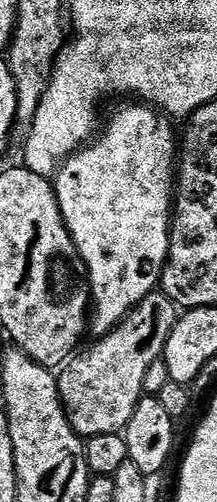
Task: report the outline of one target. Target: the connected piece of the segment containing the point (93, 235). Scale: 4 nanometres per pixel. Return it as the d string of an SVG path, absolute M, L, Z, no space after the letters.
M131 103L120 107L113 114L112 118L107 122L102 136L100 134L98 139L95 139L79 151L75 151L65 162L61 163L52 182L54 195L58 197L58 207L62 213L62 219L66 221L68 232L72 236L72 240L86 265L92 299L92 313L88 318L88 326L91 331L95 330L95 335L98 336L107 334L110 330L118 327L149 294L155 293L159 289L162 281L162 270L165 268L166 258L170 254L170 224L172 221L172 203L176 193L176 157L178 154L176 130L174 134L174 130L169 123L171 122L169 117L162 114L161 111L148 104Z

